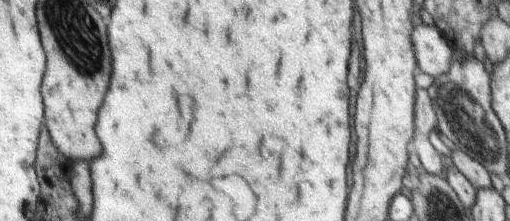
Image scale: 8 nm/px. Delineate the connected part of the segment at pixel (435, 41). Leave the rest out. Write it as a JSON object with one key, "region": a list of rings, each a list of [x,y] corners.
{"region":[[[420,20],[412,28],[411,44],[420,73],[436,78],[448,70],[452,48],[435,25],[426,25]]]}

